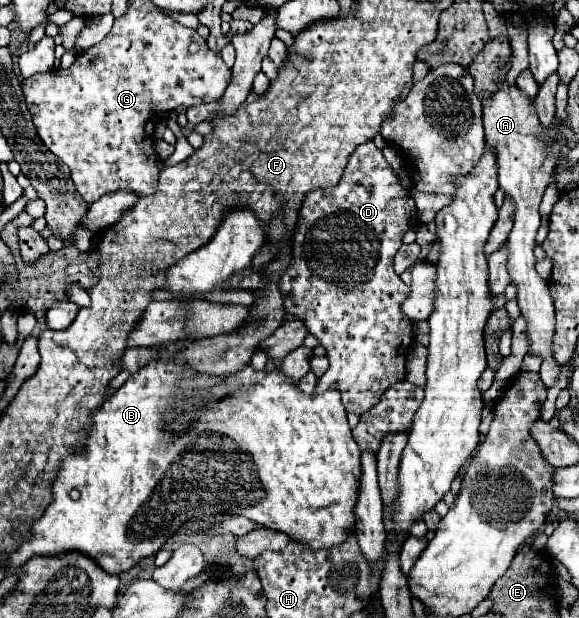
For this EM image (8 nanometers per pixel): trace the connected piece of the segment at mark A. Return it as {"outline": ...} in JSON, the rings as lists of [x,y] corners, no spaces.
{"outline":[[[507,63],[499,71],[499,79],[503,87],[483,103],[483,125],[485,125],[485,139],[489,147],[497,151],[497,165],[499,165],[499,189],[515,203],[515,225],[509,233],[505,243],[507,247],[507,271],[511,277],[511,285],[517,287],[517,303],[521,309],[521,317],[527,323],[527,339],[529,339],[529,355],[537,355],[543,359],[541,363],[541,381],[545,387],[553,387],[561,375],[563,365],[555,363],[553,357],[553,335],[555,335],[555,311],[553,299],[549,293],[549,281],[545,281],[535,271],[535,235],[539,229],[539,203],[545,193],[545,187],[551,183],[555,161],[559,155],[557,145],[543,143],[541,137],[541,123],[533,109],[533,101],[527,99],[523,91],[505,83],[505,75],[511,63]]]}

